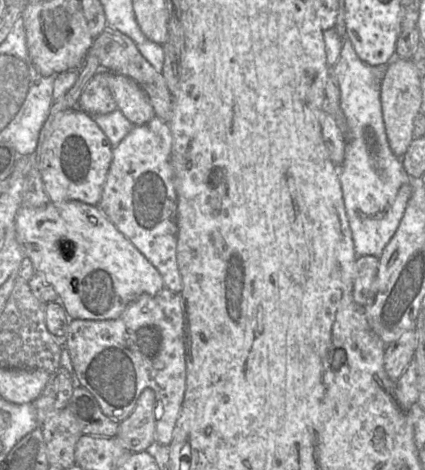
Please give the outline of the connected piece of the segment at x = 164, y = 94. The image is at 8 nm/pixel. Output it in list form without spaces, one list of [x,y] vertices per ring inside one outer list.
[[[106,26],[102,33],[94,38],[88,54],[93,54],[98,58],[101,69],[127,76],[136,81],[149,98],[155,116],[169,123],[172,118],[172,95],[166,81],[163,75],[156,71],[140,53],[130,37],[115,28]]]

